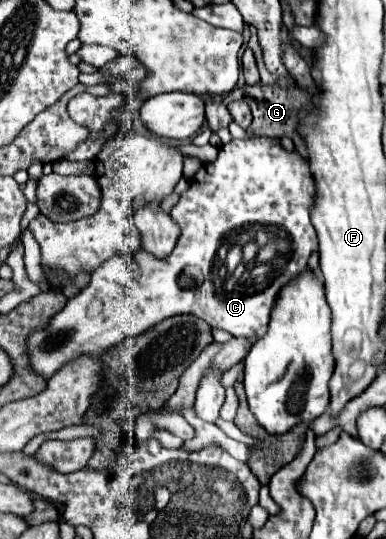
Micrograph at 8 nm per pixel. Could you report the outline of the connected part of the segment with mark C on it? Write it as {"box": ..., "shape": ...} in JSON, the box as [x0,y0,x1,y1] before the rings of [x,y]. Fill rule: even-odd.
{"box":[28,137,318,379],"shape":[[[252,137],[252,139],[246,139],[246,141],[232,139],[230,143],[222,145],[222,147],[218,149],[218,157],[216,157],[214,161],[210,161],[210,163],[204,163],[204,165],[198,169],[198,173],[196,173],[196,175],[192,177],[192,181],[190,181],[188,191],[182,193],[178,205],[172,209],[172,219],[174,219],[174,223],[180,227],[180,237],[178,237],[178,243],[176,243],[172,255],[168,255],[166,259],[156,259],[156,257],[152,257],[150,253],[146,253],[144,249],[140,249],[140,251],[134,255],[132,261],[126,261],[124,257],[112,257],[112,259],[108,259],[98,271],[94,271],[94,275],[92,275],[92,279],[90,279],[90,285],[86,287],[84,293],[80,293],[80,295],[76,295],[74,299],[70,299],[70,301],[66,303],[66,307],[50,321],[50,325],[48,325],[46,329],[34,331],[34,333],[30,335],[28,353],[30,353],[30,363],[32,363],[34,371],[38,371],[44,379],[48,379],[48,377],[50,377],[52,373],[56,373],[66,361],[74,361],[76,357],[82,357],[82,355],[94,355],[94,353],[98,353],[98,351],[106,351],[106,349],[110,349],[112,345],[118,345],[120,341],[124,341],[126,337],[136,337],[136,335],[144,333],[146,329],[154,327],[156,323],[160,323],[160,321],[164,321],[164,319],[168,319],[168,317],[174,317],[174,315],[194,315],[194,317],[198,317],[198,319],[204,319],[210,327],[224,329],[224,331],[228,331],[228,333],[232,333],[232,335],[236,335],[236,337],[246,337],[246,339],[250,339],[250,341],[254,343],[258,337],[262,337],[262,335],[266,333],[266,327],[268,327],[268,321],[270,321],[270,309],[272,309],[272,305],[274,305],[274,301],[276,301],[278,291],[280,291],[290,279],[294,279],[298,273],[302,273],[302,271],[306,269],[308,257],[312,255],[312,251],[318,249],[316,231],[314,231],[314,227],[312,227],[312,223],[310,223],[310,207],[312,207],[312,203],[314,203],[314,189],[312,189],[312,187],[314,187],[314,181],[312,181],[312,175],[310,175],[310,171],[308,171],[308,163],[306,163],[298,153],[286,153],[278,143],[272,143],[272,139],[268,139],[268,137]],[[254,223],[260,223],[260,225],[274,225],[274,227],[282,229],[282,231],[288,235],[290,251],[284,253],[284,263],[274,263],[274,267],[266,267],[266,279],[254,279],[254,277],[252,277],[252,265],[254,265],[254,261],[256,261],[256,255],[248,255],[248,245],[246,245],[246,241],[244,241],[244,233],[246,233],[248,225],[254,225]],[[234,247],[240,247],[240,249],[242,249],[242,251],[240,251],[240,253],[242,253],[242,259],[238,259],[238,265],[236,265],[236,267],[230,267],[230,265],[228,265],[228,253],[230,253],[230,249],[234,249]]]}

